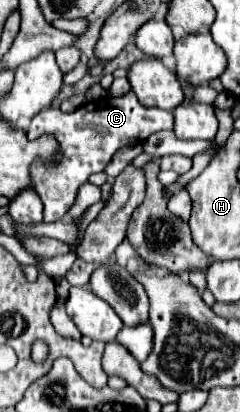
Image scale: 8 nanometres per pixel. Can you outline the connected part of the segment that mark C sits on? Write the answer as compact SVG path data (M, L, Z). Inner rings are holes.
M128 92L126 96L120 98L108 96L96 102L98 104L88 102L70 114L62 112L60 108L42 110L32 118L26 130L28 140L36 140L44 134L50 134L58 142L58 152L50 160L34 160L30 168L32 186L44 204L44 222L62 220L68 208L74 204L78 188L84 182L88 182L90 174L104 170L106 164L116 154L116 150L130 144L140 144L154 132L172 130L174 124L172 112L142 106L136 100L134 92Z

